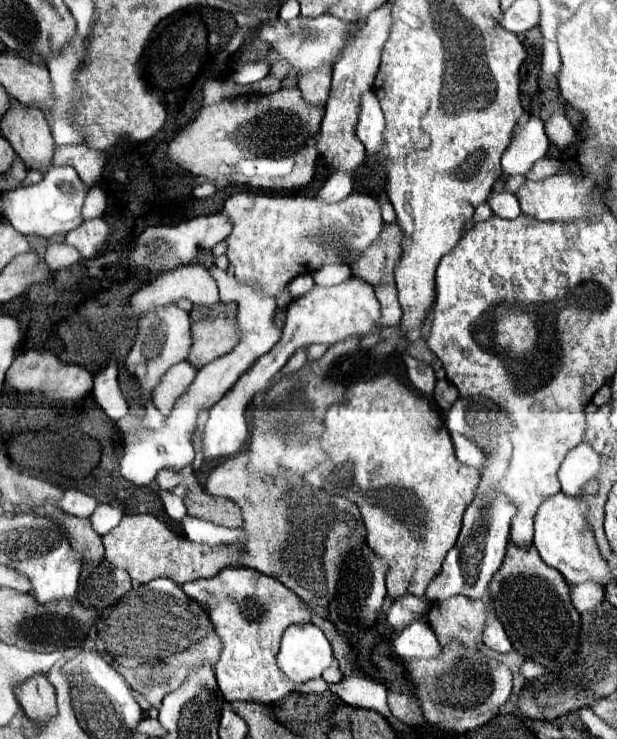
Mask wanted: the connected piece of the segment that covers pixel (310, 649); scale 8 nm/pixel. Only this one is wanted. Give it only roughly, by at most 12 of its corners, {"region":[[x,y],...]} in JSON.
{"region":[[292,625],[278,665],[306,683],[332,663],[316,625]]}

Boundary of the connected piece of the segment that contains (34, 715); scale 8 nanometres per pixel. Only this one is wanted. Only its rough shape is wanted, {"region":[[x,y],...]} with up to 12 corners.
{"region":[[34,675],[14,689],[24,713],[48,721],[56,713],[54,687]]}

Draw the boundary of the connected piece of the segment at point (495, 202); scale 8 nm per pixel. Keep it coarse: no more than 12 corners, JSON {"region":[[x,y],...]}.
{"region":[[492,193],[488,205],[496,217],[518,217],[520,205],[514,193]]}

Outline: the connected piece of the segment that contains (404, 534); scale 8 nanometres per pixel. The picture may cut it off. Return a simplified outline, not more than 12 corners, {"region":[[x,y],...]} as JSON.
{"region":[[392,375],[326,411],[304,479],[424,595],[482,471]]}

